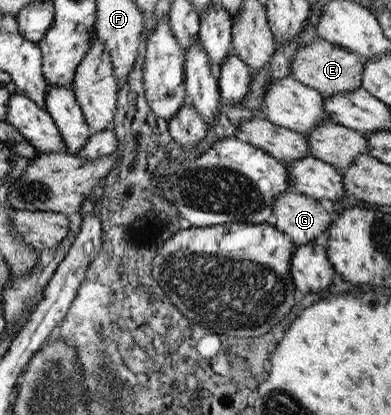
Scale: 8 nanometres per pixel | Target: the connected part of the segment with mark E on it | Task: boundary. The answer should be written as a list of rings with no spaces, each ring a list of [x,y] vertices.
[[[322,38],[313,39],[304,46],[294,47],[290,67],[294,79],[308,85],[308,88],[320,91],[323,97],[344,94],[362,86],[364,62],[360,60],[360,56]]]

